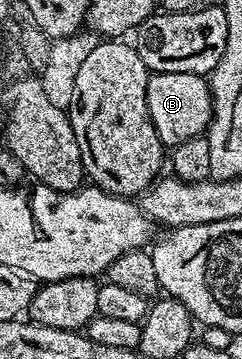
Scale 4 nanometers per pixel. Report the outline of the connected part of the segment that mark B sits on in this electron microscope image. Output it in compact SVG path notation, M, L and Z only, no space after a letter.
M154 72L148 77L146 106L160 143L175 146L207 133L208 124L212 120L212 89L203 76Z

